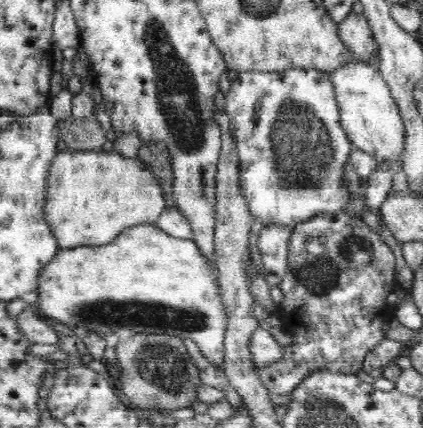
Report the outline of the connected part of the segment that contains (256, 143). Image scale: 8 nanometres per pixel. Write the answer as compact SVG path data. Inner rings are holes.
M287 69L275 73L237 73L231 89L225 96L224 111L228 128L238 150L238 187L245 196L246 207L256 221L256 227L286 227L293 231L296 225L321 213L345 213L355 217L363 211L377 211L392 190L393 167L397 162L377 162L376 170L365 179L363 209L351 204L350 192L343 175L353 146L340 121L341 110L337 102L336 85L328 73L317 69Z

